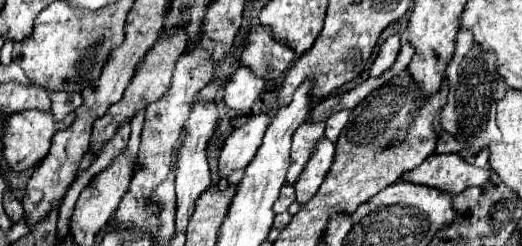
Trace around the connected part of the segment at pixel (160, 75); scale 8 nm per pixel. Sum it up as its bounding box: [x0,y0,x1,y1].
[92,28,186,150]

